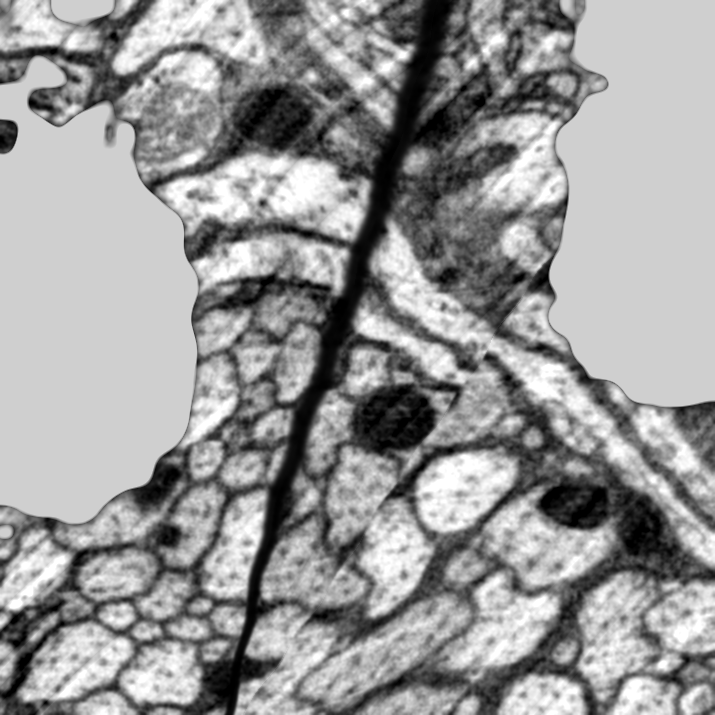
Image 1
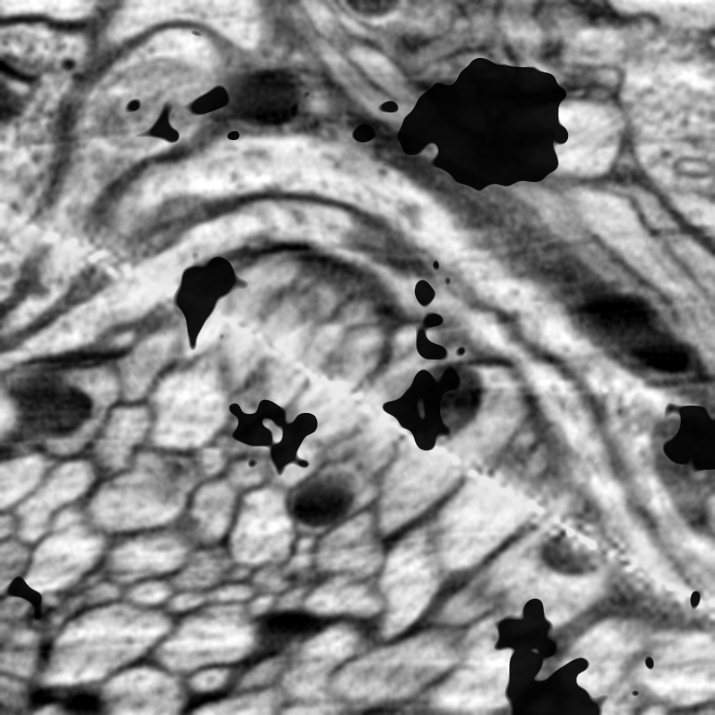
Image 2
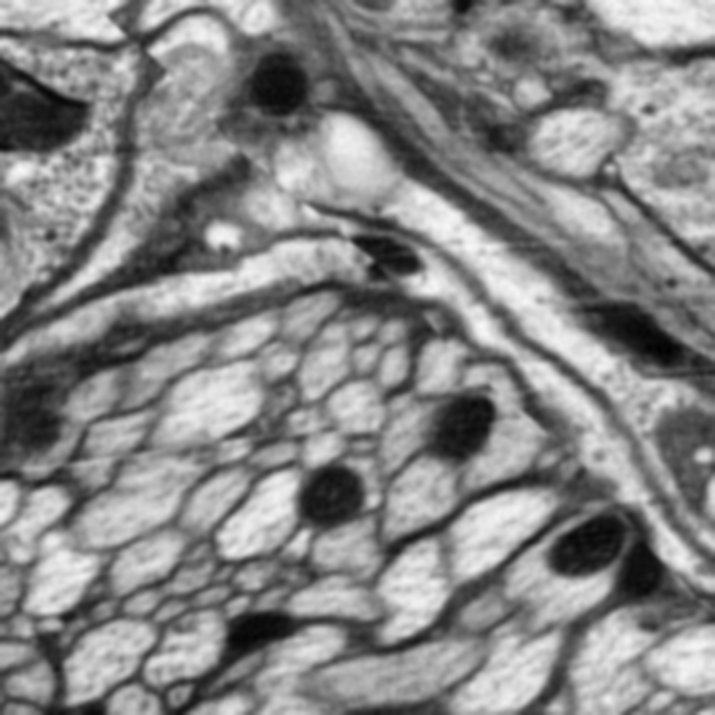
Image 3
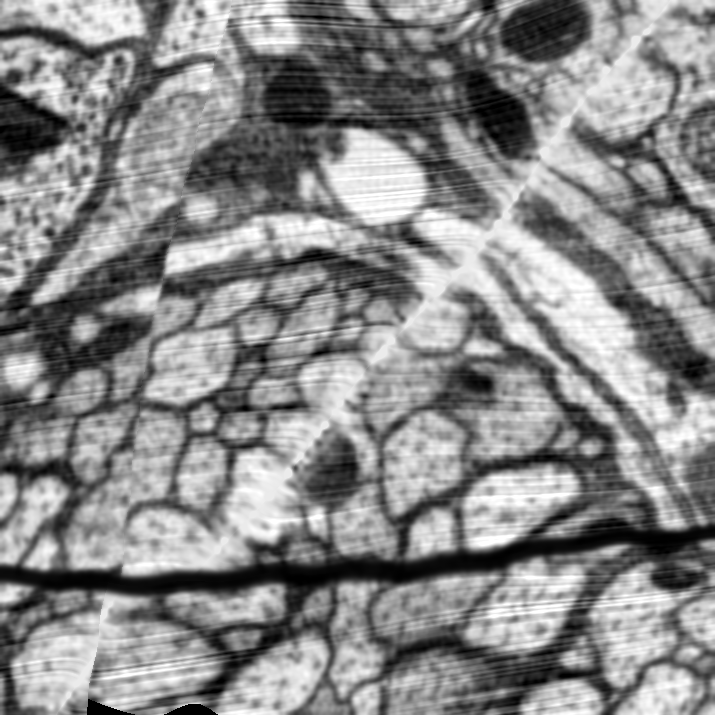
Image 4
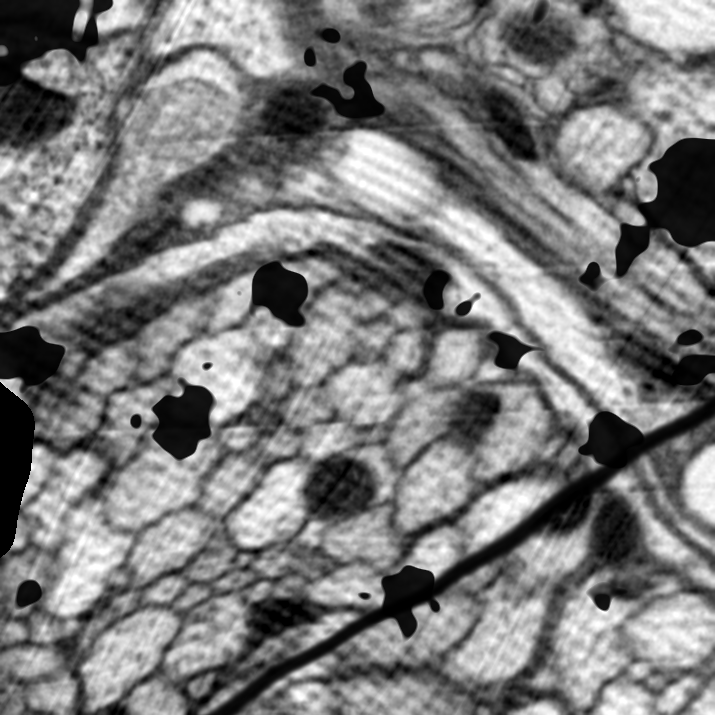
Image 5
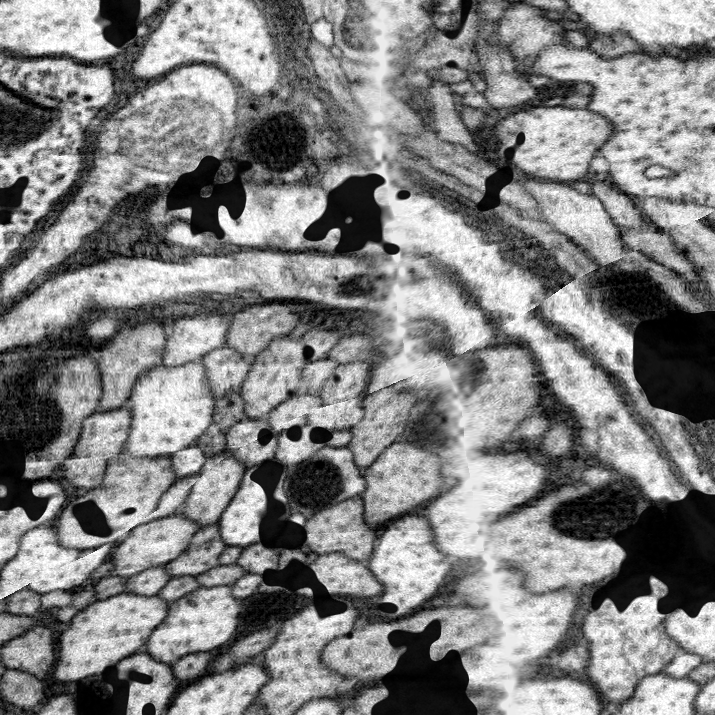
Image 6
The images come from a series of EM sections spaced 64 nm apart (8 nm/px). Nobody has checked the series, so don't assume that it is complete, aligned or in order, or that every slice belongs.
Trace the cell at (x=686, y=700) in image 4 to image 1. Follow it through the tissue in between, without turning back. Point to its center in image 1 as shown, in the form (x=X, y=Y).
(x=647, y=708)

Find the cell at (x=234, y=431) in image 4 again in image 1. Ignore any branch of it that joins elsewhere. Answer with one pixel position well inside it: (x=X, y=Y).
(x=246, y=470)

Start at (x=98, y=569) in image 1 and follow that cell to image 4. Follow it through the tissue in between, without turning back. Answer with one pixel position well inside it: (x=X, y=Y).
(x=149, y=553)

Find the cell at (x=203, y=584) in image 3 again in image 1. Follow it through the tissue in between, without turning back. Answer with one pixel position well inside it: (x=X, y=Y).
(x=172, y=594)

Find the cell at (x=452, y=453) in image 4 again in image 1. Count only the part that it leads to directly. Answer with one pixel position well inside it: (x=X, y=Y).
(x=368, y=485)

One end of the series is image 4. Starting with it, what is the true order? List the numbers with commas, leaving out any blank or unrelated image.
4, 5, 3, 6, 2, 1

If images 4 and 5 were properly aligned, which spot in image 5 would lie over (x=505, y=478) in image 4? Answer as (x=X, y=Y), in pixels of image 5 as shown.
(x=508, y=489)

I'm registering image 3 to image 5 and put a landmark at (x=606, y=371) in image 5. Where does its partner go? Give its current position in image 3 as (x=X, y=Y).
(x=592, y=345)

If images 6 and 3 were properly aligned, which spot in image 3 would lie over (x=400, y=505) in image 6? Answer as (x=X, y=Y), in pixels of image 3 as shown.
(x=414, y=527)

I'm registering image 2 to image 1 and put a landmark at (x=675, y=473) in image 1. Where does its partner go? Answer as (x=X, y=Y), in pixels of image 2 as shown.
(x=649, y=515)

